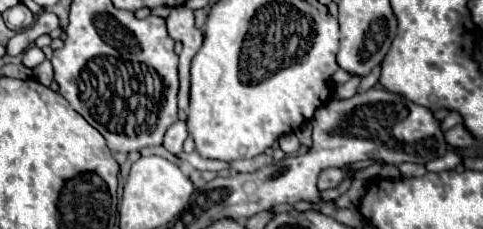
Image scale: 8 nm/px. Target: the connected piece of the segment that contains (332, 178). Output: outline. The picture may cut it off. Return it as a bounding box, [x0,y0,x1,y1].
[317,167,343,191]

